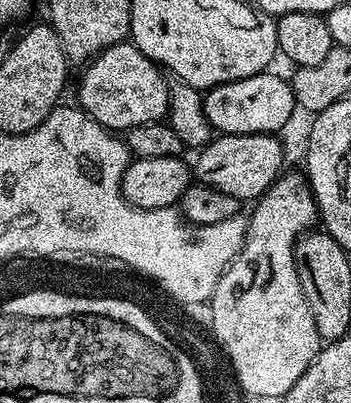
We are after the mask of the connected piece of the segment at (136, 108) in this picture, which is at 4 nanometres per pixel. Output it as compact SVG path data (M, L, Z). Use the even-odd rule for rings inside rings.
M131 43L112 45L97 57L93 57L83 69L78 105L103 129L127 131L142 123L154 123L167 118L168 81L161 66L151 61L137 45Z

